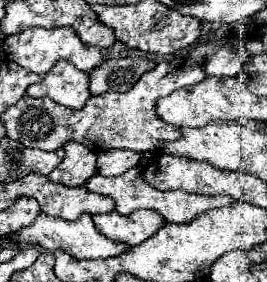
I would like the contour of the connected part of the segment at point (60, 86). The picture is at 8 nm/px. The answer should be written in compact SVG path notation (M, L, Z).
M59 61L59 65L45 75L45 81L27 89L27 95L49 97L69 109L83 109L85 101L91 97L89 75L75 69L75 65L69 65L67 61Z

